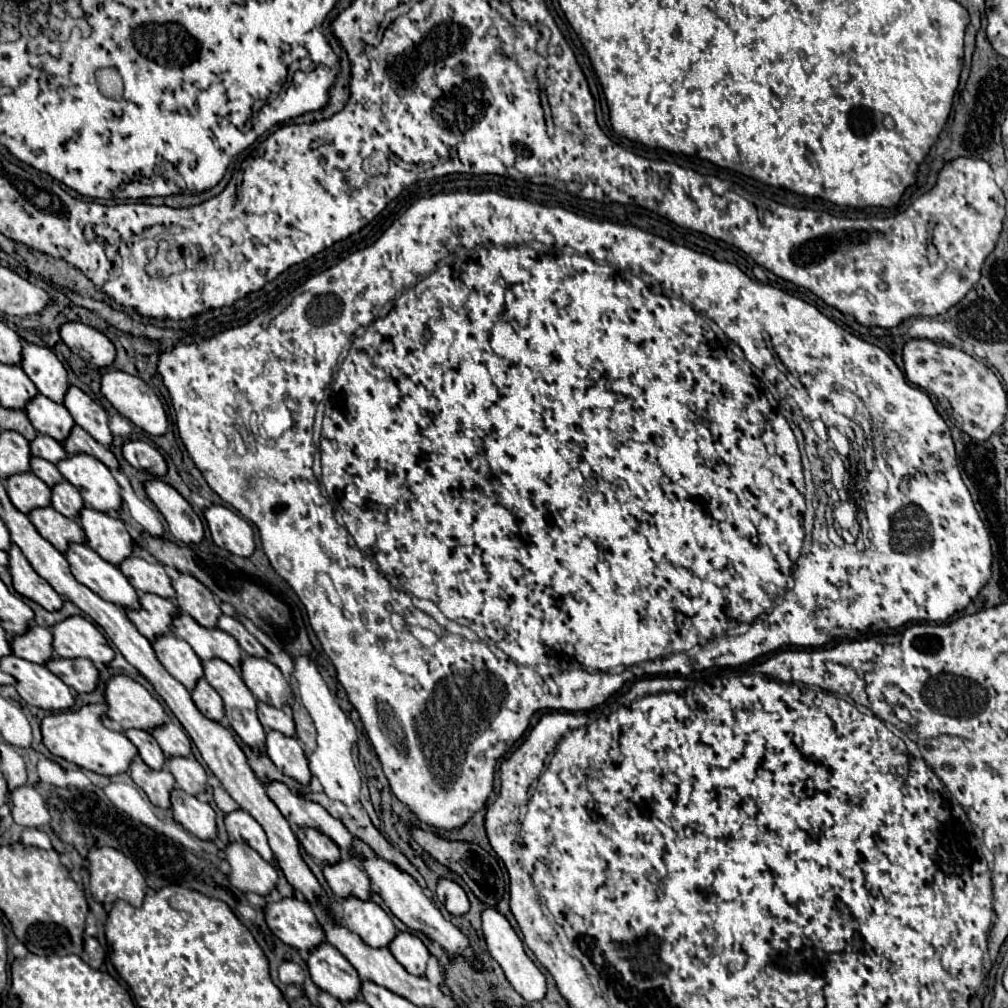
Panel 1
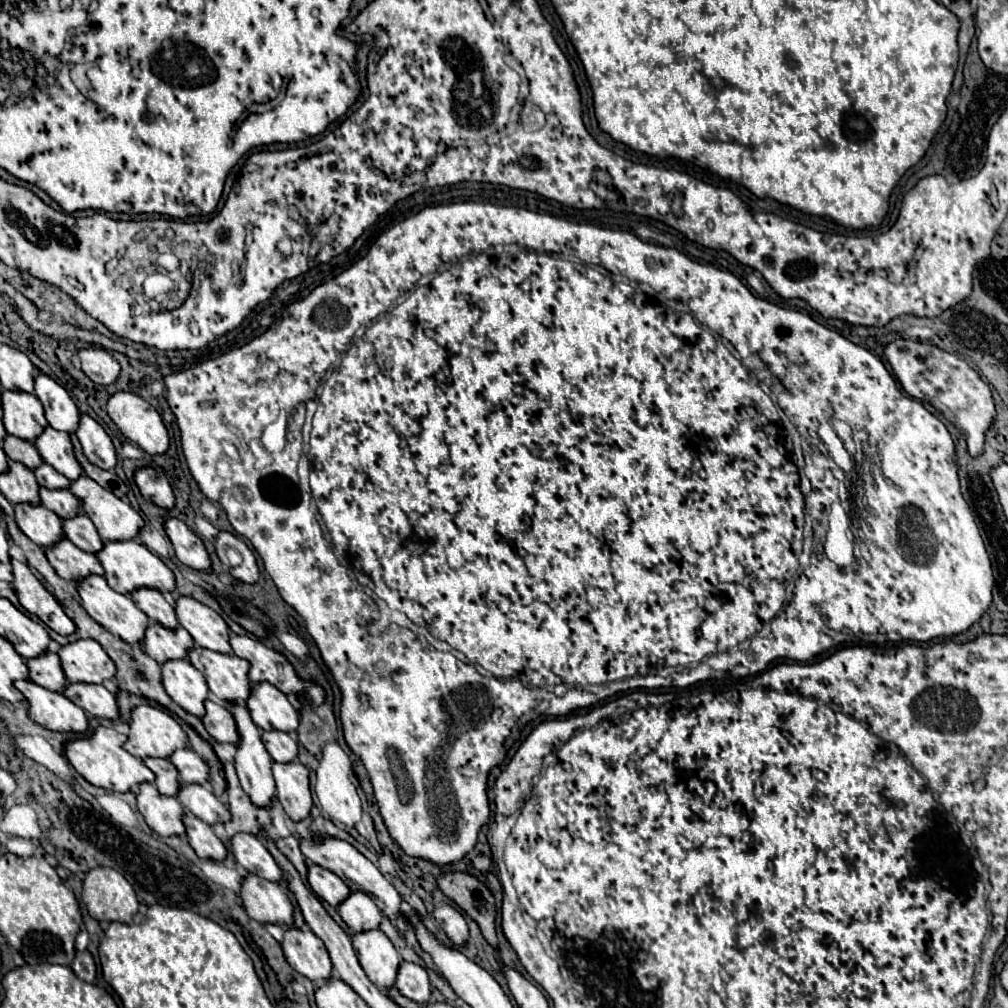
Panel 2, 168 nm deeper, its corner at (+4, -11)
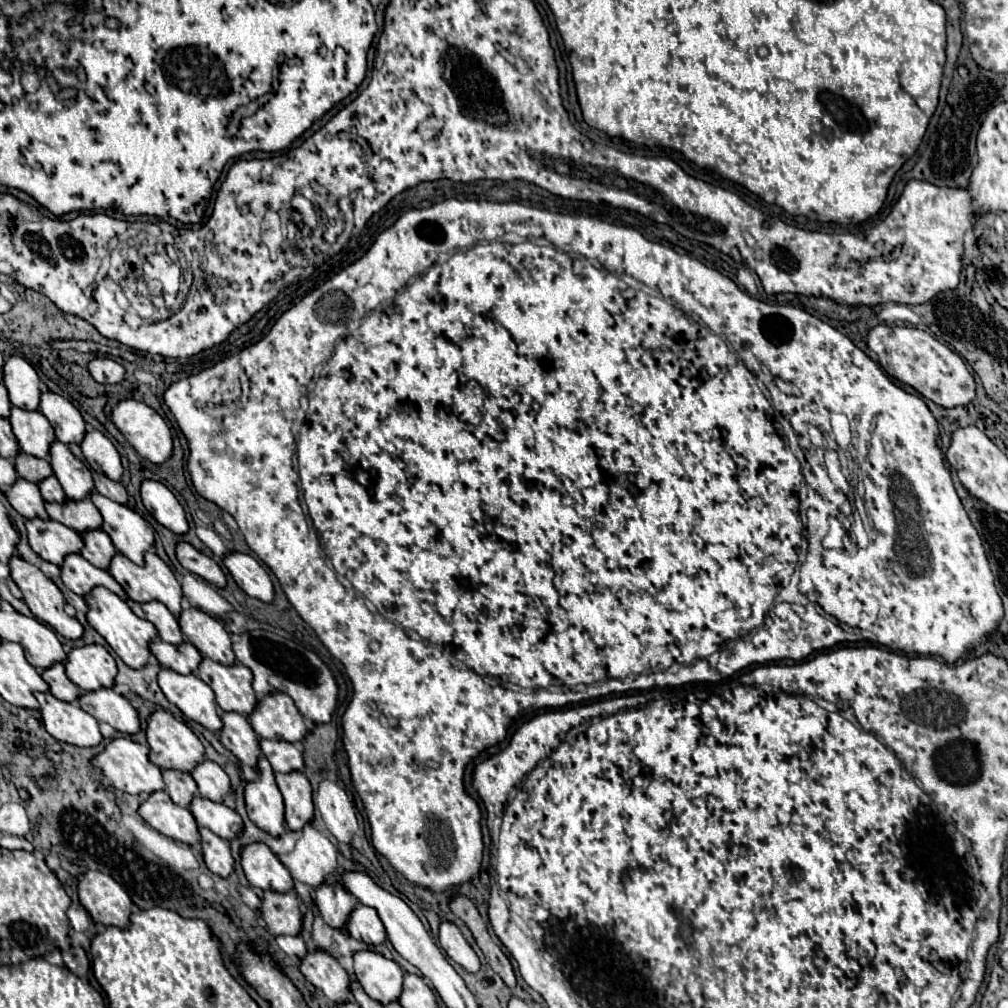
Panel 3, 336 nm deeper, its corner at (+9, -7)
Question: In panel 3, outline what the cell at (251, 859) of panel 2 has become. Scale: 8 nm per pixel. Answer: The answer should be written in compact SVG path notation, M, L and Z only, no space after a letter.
M264 843L244 845L240 849L240 861L244 875L252 887L274 891L292 889L292 877L288 869Z

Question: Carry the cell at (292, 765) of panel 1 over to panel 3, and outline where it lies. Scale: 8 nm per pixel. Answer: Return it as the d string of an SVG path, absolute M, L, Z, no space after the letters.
M302 771L276 773L276 785L284 797L286 807L286 823L292 831L302 829L308 821L312 821L314 805L312 805L312 787Z

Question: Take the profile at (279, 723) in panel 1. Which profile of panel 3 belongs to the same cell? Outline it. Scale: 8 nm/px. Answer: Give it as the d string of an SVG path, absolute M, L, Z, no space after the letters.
M260 739L260 749L270 761L272 769L278 773L290 773L290 771L302 771L304 759L300 747L296 749L294 743L284 739Z

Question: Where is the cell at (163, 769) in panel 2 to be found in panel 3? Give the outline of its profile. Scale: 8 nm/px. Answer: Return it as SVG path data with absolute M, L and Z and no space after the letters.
M166 769L166 771L162 771L162 779L166 783L166 789L164 791L180 807L188 807L190 805L190 799L198 793L198 787L196 787L194 779L188 773Z

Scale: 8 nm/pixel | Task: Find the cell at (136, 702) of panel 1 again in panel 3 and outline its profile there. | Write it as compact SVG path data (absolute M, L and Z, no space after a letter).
M158 709L146 721L146 739L150 745L148 759L160 769L192 771L204 759L204 747L198 737L172 713Z

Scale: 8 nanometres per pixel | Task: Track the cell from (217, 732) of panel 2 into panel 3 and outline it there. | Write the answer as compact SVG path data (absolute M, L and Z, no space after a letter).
M218 711L218 715L224 725L222 731L218 733L218 741L228 751L232 751L240 763L254 767L260 755L260 745L254 729L248 723L248 717L240 713L226 713L226 711Z

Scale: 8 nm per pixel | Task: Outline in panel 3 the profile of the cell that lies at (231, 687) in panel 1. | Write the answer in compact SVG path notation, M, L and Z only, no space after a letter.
M264 755L258 757L254 767L256 777L246 781L244 801L248 817L266 833L280 835L284 831L284 803L274 783L274 773Z

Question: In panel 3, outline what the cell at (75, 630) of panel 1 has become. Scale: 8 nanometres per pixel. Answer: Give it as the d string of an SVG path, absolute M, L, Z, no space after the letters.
M102 645L74 647L66 657L66 675L80 691L112 687L116 677L116 661Z

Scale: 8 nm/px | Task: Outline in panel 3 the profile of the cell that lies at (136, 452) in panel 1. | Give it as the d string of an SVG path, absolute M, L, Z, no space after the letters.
M144 479L140 485L140 495L142 495L146 509L152 513L152 517L160 525L168 527L170 531L174 531L178 535L188 531L184 509L166 485L162 485L160 481Z

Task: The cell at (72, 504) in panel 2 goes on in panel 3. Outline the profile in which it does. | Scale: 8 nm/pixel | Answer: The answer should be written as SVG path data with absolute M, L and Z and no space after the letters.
M66 499L66 503L46 503L46 511L50 519L56 519L78 533L84 533L86 529L98 529L102 525L102 515L90 499Z

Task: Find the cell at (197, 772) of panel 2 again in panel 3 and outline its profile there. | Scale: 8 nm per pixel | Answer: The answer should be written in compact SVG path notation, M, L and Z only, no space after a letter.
M202 759L202 763L198 763L194 767L194 771L190 771L192 779L198 785L198 791L202 797L208 797L212 801L222 803L224 795L230 793L230 781L228 775L222 771L220 765L216 765L210 759Z

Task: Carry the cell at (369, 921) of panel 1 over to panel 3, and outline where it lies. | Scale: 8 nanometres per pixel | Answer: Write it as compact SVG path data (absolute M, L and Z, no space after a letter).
M374 949L354 953L354 973L364 991L380 1003L396 1001L402 993L400 965Z

